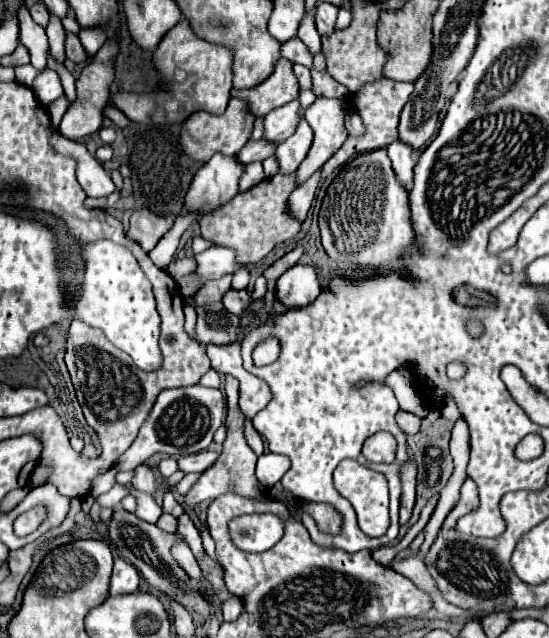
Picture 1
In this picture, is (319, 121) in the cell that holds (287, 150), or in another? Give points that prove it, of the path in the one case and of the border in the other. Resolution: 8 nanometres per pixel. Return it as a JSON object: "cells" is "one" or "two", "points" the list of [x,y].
{"cells":"two","points":[[296,173],[301,162],[307,157],[314,140],[313,129],[303,118]]}

